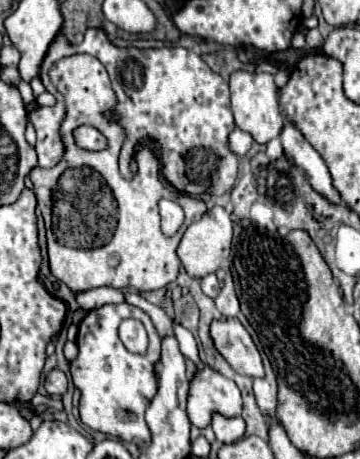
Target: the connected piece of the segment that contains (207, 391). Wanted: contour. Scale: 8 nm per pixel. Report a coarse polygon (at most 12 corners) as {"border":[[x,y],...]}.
{"border":[[205,368],[191,380],[187,416],[197,428],[211,412],[241,414],[233,380]]}

